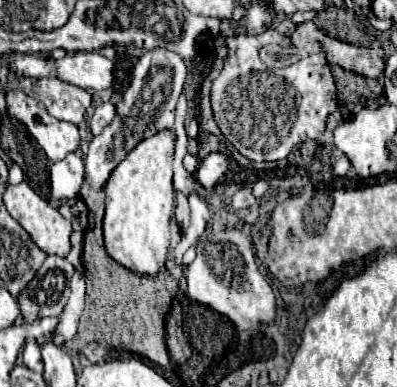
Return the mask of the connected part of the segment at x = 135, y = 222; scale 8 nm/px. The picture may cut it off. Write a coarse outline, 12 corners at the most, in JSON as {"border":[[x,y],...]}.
{"border":[[174,132],[106,182],[106,252],[156,276],[174,216]]}

